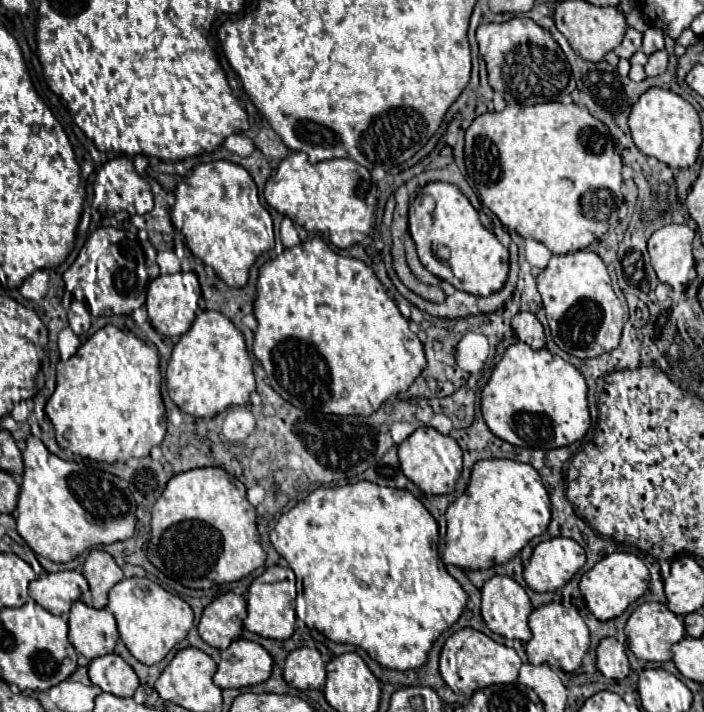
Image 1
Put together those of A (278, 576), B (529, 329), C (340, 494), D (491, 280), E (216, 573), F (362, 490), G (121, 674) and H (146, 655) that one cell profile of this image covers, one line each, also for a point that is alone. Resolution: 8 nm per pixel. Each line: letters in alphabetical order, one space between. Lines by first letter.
A
B
C F
D
E
G
H

